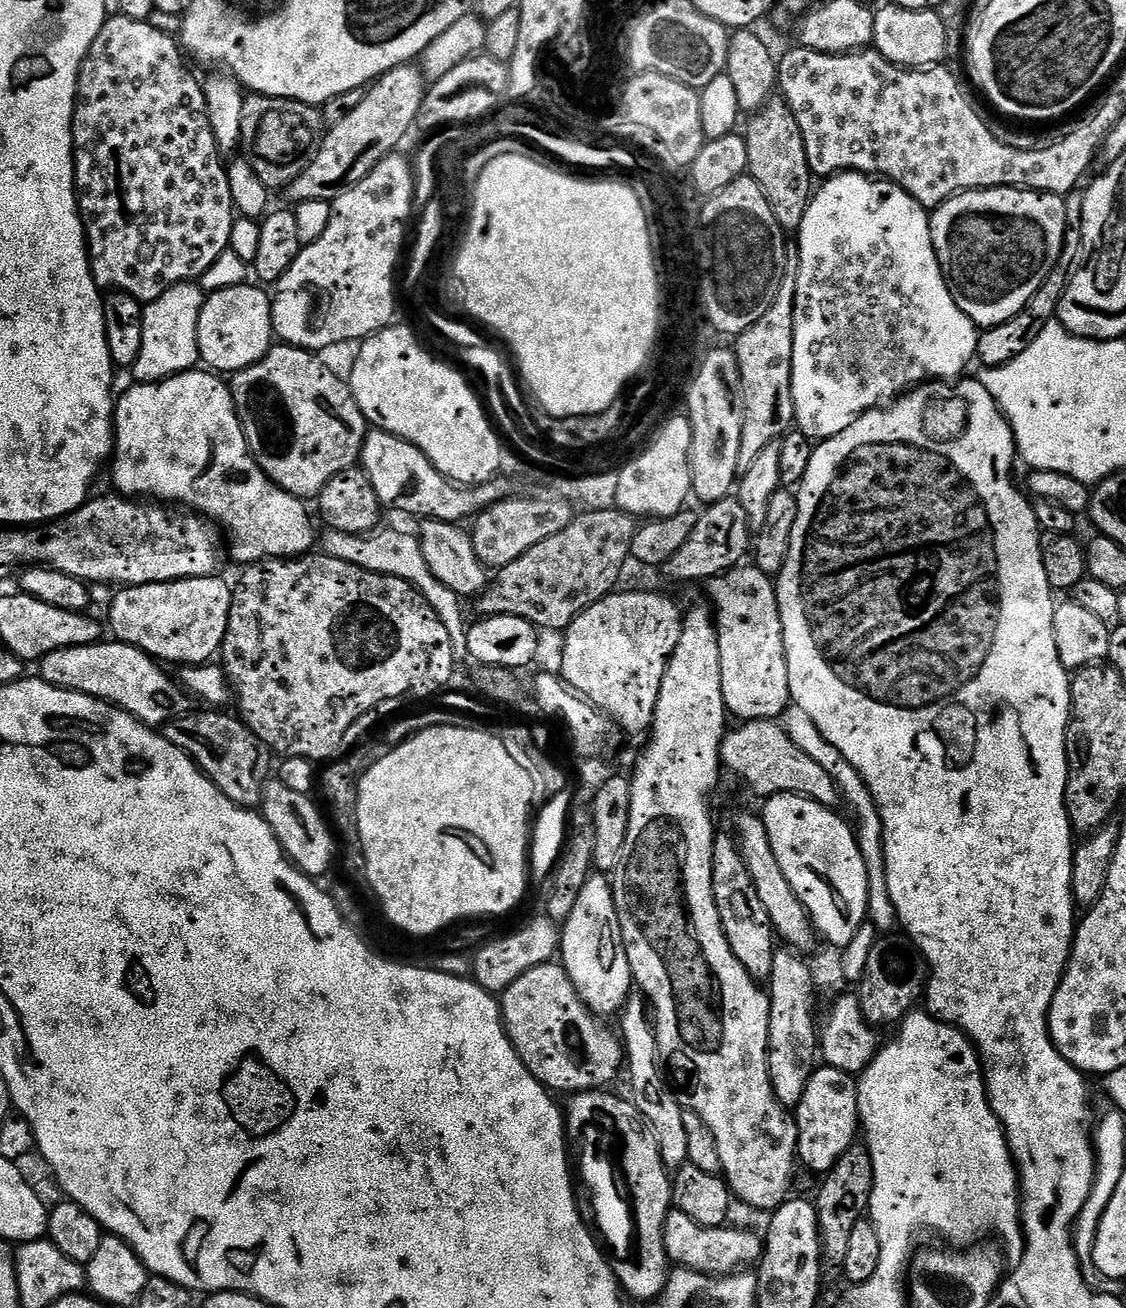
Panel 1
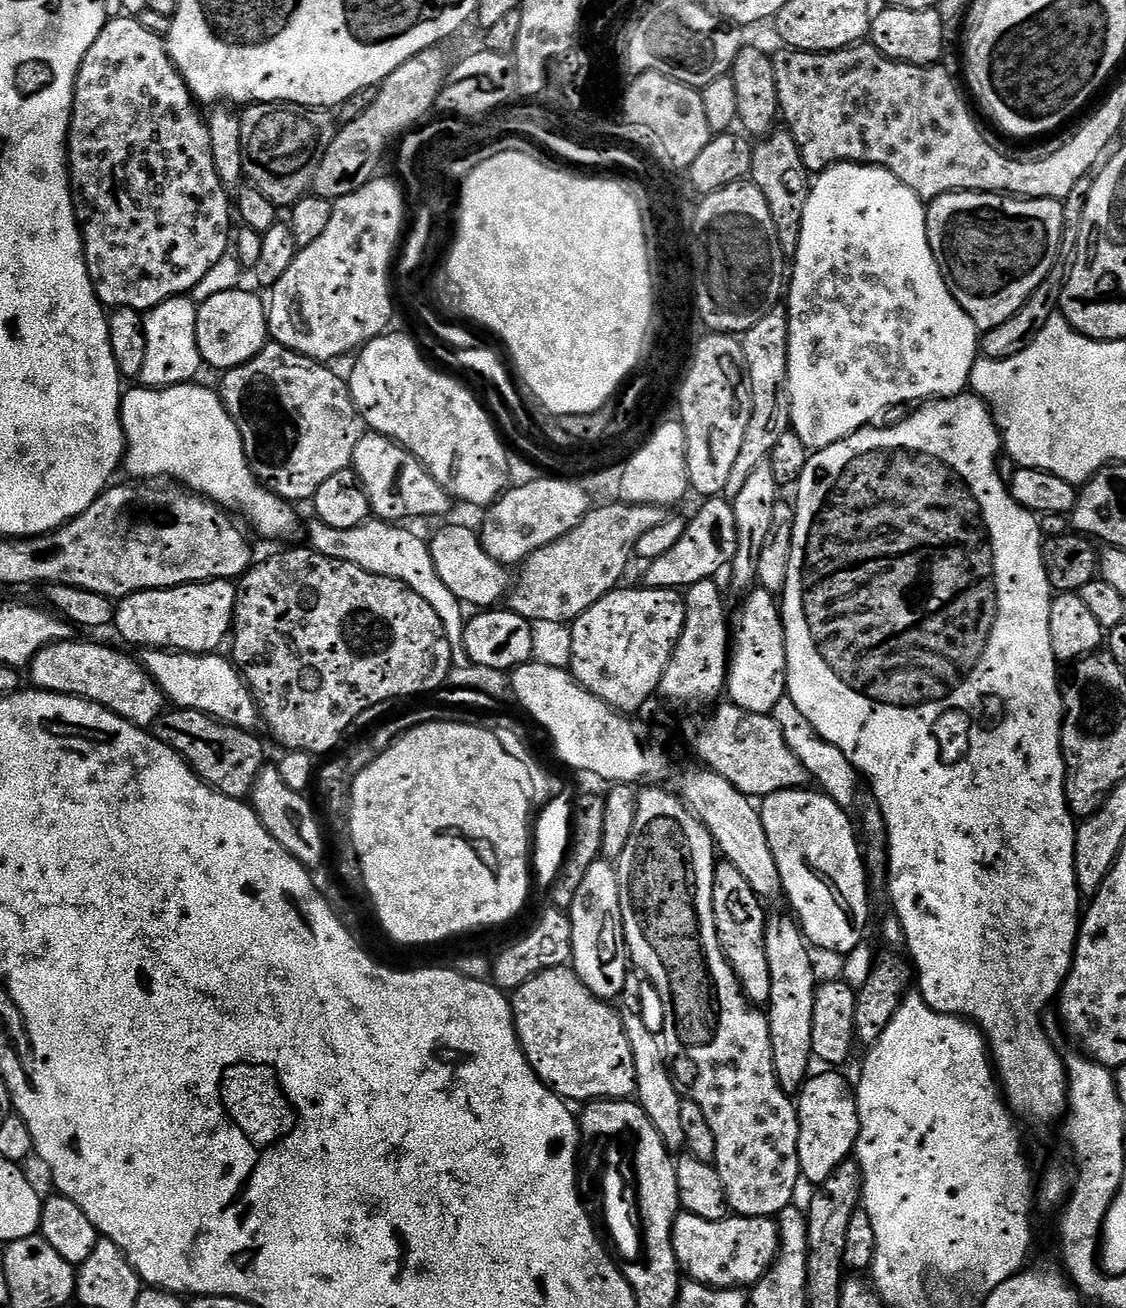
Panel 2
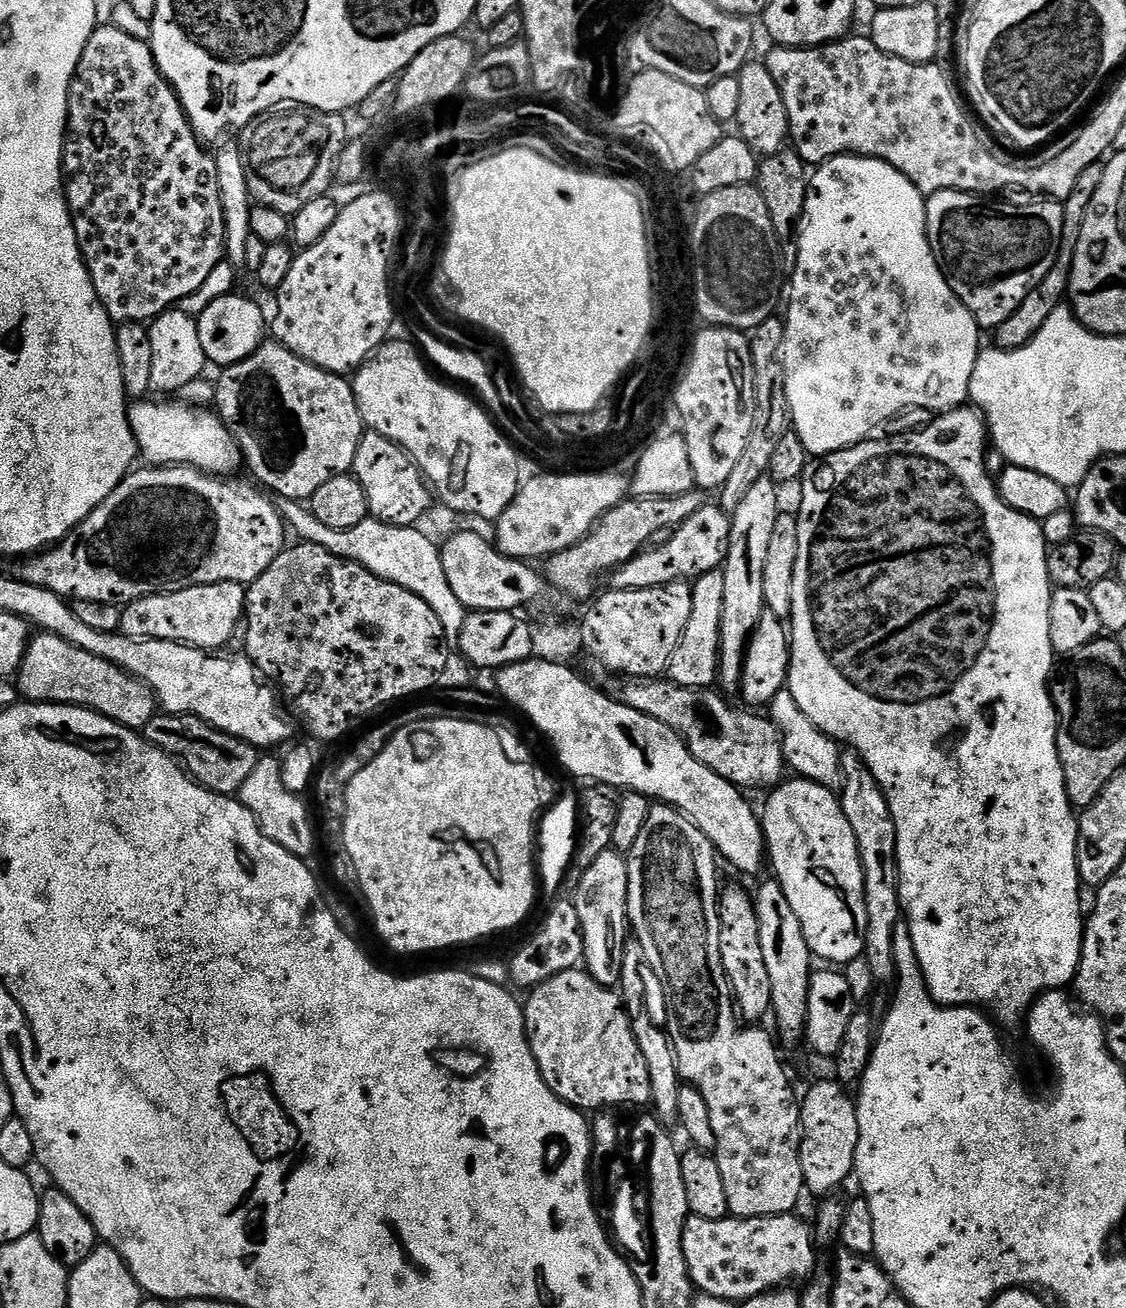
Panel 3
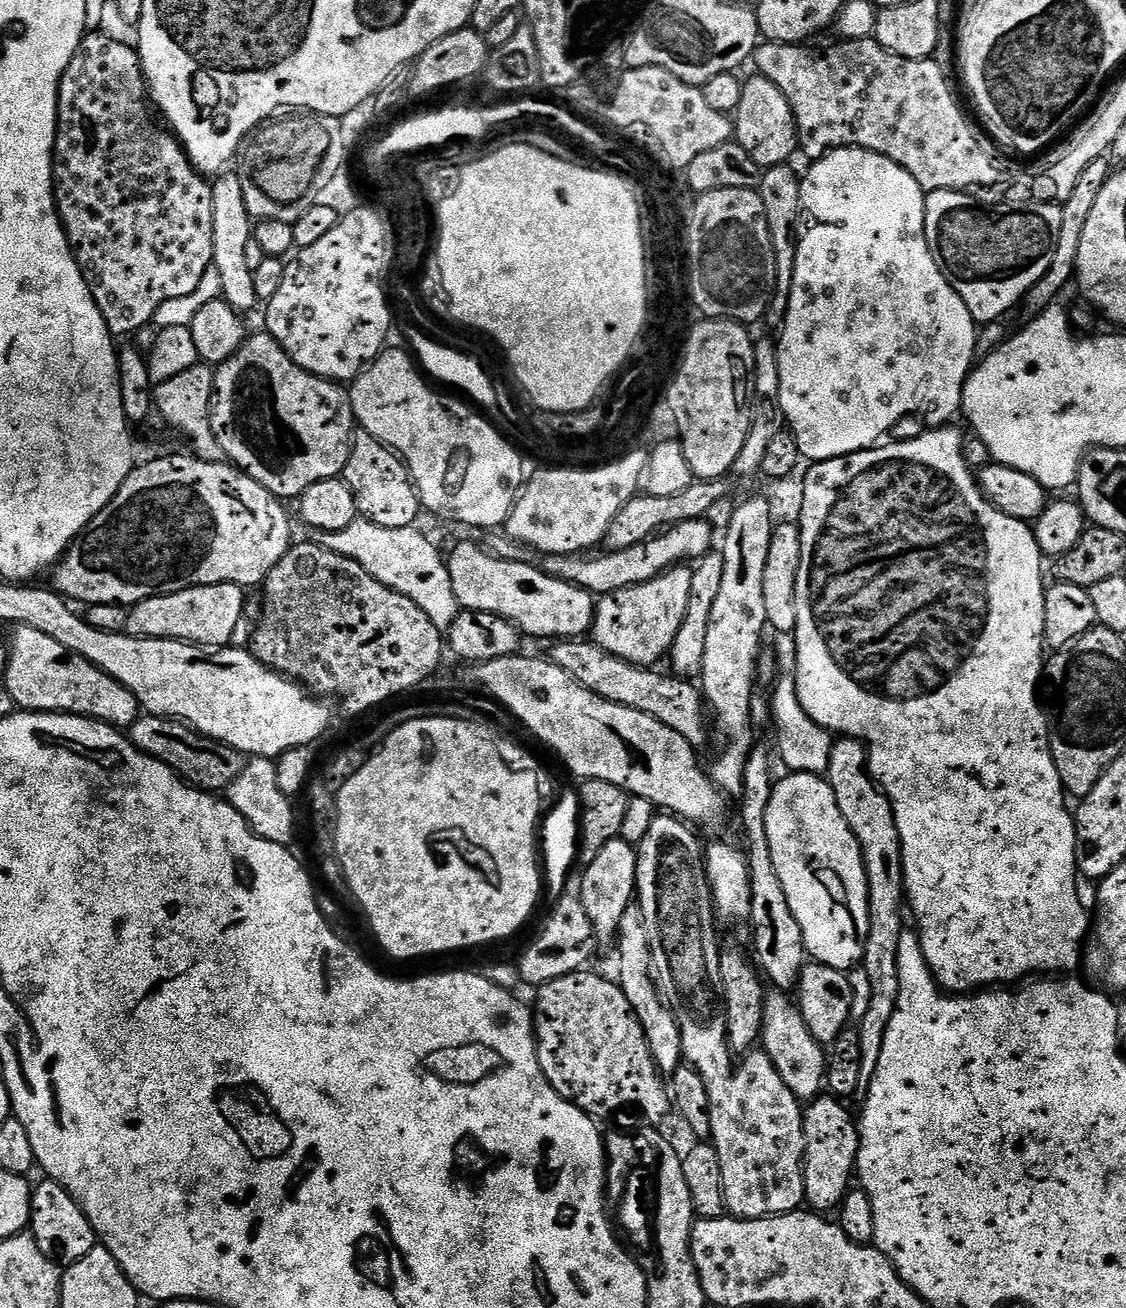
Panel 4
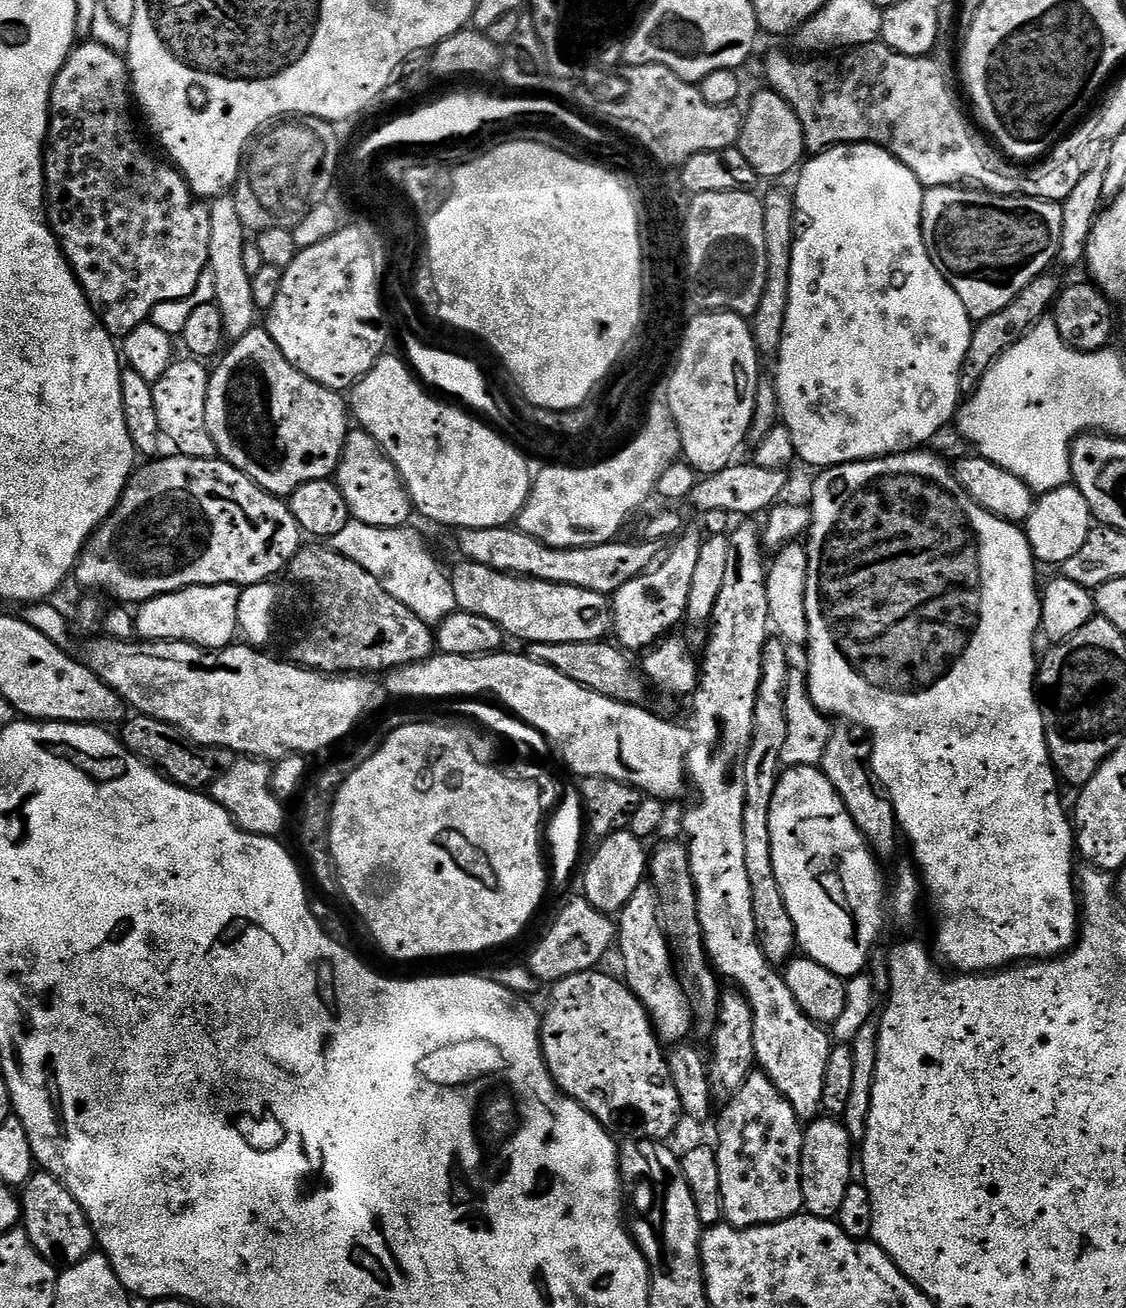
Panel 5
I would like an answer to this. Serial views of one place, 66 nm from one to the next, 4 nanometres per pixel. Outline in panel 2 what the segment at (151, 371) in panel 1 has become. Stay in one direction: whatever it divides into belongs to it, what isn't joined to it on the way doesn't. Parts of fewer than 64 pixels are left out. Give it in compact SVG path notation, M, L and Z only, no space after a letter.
M175 296L144 316L146 326L146 366L142 366L139 383L146 388L169 388L197 379L202 369L198 338L196 337L195 300L188 296Z

